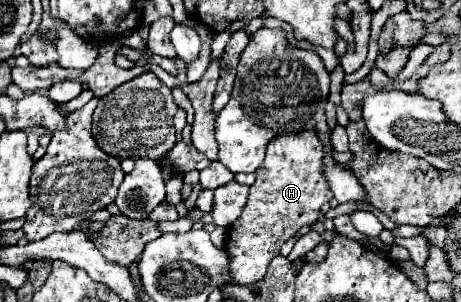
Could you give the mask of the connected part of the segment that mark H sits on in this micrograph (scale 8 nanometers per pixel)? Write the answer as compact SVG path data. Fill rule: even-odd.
M302 130L296 134L284 134L270 140L266 158L262 166L256 170L258 180L250 186L248 204L242 210L242 216L228 228L228 240L226 240L226 252L230 256L230 274L232 284L254 284L264 278L268 264L272 258L280 252L280 246L290 240L302 226L310 226L320 216L320 206L324 202L330 202L332 190L328 188L328 182L324 180L324 146L316 132Z

